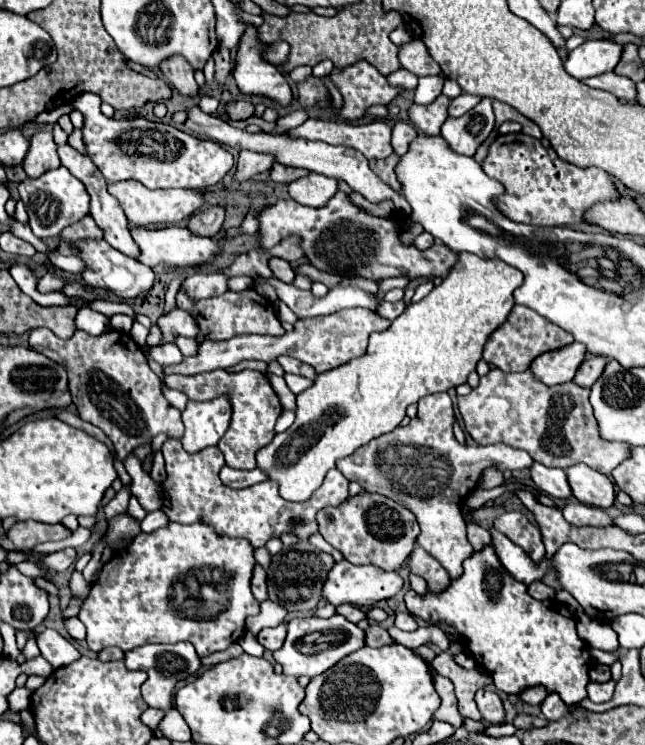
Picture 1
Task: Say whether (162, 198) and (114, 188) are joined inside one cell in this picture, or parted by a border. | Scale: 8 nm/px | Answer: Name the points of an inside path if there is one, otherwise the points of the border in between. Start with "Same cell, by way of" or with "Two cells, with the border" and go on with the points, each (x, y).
Same cell, by way of (138, 193)

